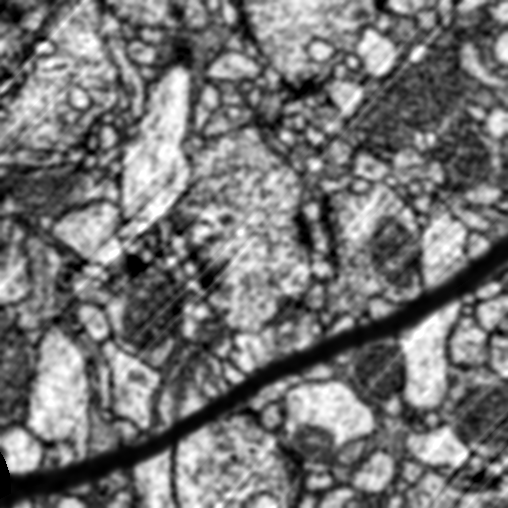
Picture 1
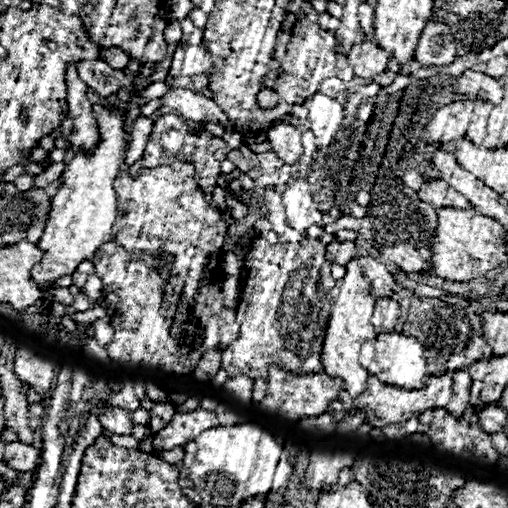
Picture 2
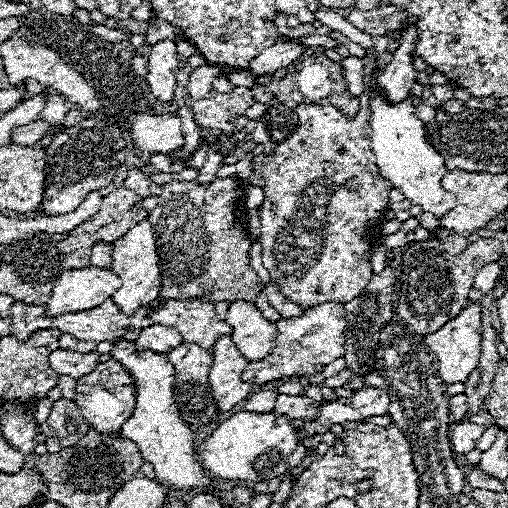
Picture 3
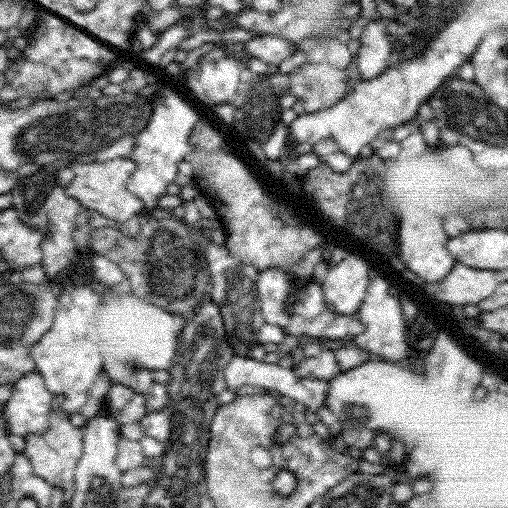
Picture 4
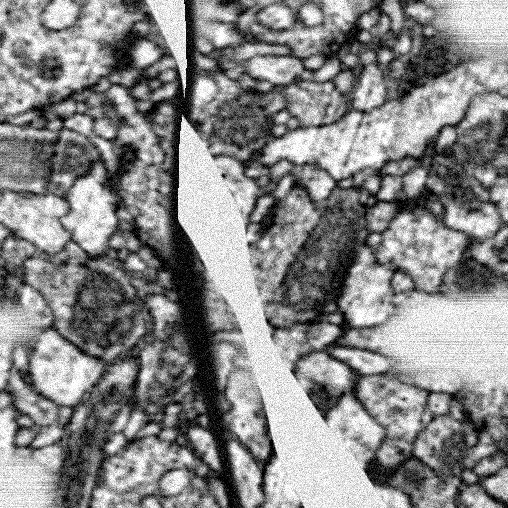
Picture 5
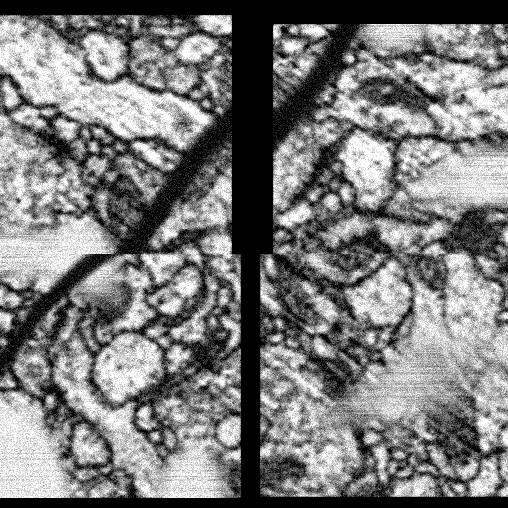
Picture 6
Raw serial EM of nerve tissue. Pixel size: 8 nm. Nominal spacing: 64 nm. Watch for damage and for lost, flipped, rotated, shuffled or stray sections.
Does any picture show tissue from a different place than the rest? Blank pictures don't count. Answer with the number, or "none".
none

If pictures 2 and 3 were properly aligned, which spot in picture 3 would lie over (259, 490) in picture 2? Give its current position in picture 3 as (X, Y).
(232, 470)

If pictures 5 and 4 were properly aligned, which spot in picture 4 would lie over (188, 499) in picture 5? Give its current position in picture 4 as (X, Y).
(299, 447)

